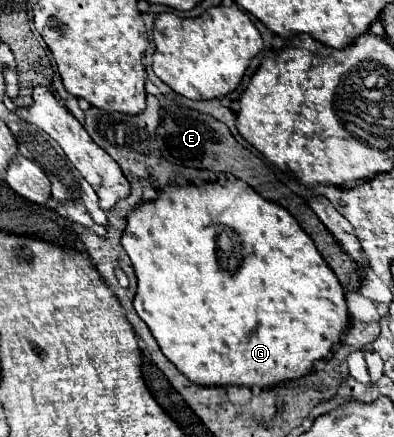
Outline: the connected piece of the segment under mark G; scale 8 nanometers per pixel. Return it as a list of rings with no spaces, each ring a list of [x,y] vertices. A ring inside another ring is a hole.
[[[228,180],[226,184],[210,182],[206,188],[166,186],[160,192],[158,200],[144,202],[130,212],[128,226],[122,236],[122,246],[128,252],[136,278],[138,278],[138,292],[134,298],[134,308],[136,308],[138,316],[150,328],[162,354],[166,354],[166,358],[174,366],[178,366],[178,370],[192,384],[196,382],[198,386],[246,386],[246,388],[258,386],[258,388],[266,390],[266,388],[272,388],[286,380],[298,380],[298,378],[310,374],[316,360],[322,360],[330,354],[332,346],[340,342],[342,332],[350,324],[346,298],[344,298],[344,290],[338,282],[338,276],[322,260],[312,238],[300,228],[300,224],[292,218],[292,214],[288,210],[264,200],[258,192],[254,192],[242,180]]]

